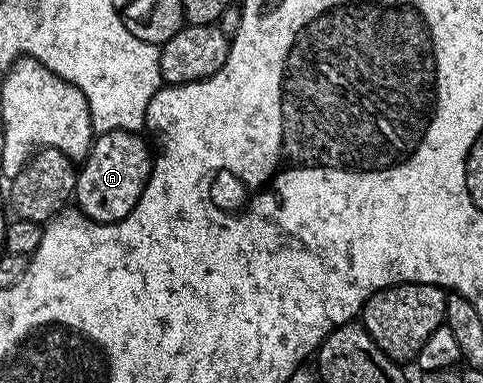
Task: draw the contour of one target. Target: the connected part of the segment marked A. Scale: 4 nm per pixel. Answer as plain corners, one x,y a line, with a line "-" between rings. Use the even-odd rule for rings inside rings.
115,129
109,133
101,132
92,142
92,149
76,174
74,201
80,204
79,212
83,216
99,225
109,225
134,211
152,173
154,160
153,150
148,150
140,136
131,129

